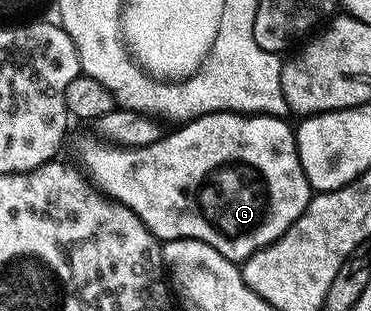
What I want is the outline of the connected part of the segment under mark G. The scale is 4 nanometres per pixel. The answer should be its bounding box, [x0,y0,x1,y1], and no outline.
[79,113,313,263]

